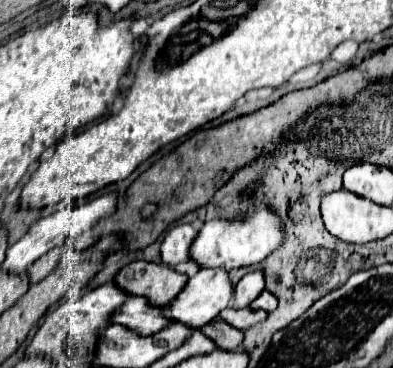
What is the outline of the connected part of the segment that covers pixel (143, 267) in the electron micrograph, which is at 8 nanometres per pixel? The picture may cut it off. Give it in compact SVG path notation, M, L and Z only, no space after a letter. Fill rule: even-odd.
M134 261L124 265L116 277L116 287L124 289L128 295L146 297L152 307L162 307L172 301L184 289L188 277L168 269L168 265L156 265L148 261Z

